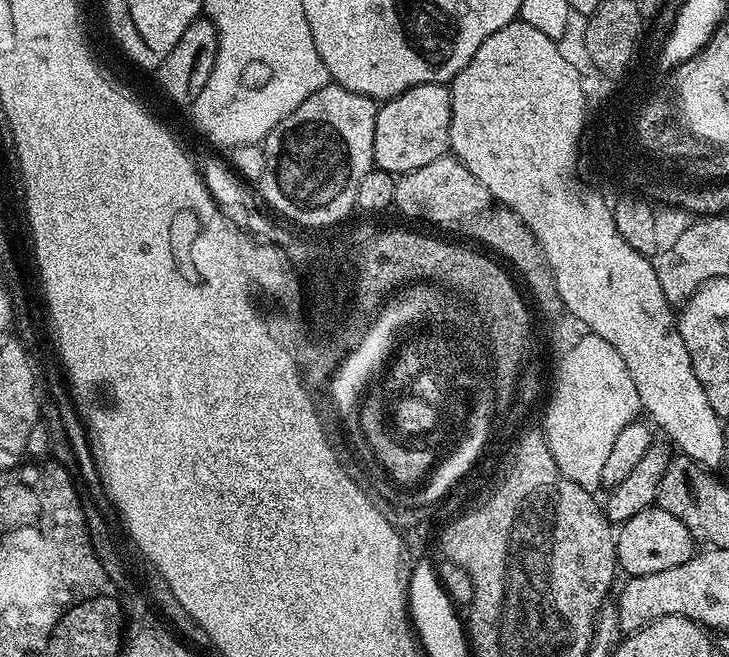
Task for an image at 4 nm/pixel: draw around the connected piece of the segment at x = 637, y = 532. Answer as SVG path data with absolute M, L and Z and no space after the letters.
M653 506L634 514L634 518L625 520L615 533L616 563L625 568L628 576L658 574L658 570L670 570L670 566L682 566L694 554L694 537L674 514L666 514L658 506Z

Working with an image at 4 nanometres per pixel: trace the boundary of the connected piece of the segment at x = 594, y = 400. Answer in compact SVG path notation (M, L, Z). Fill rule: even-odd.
M591 340L574 353L574 362L567 364L561 376L561 390L555 396L557 402L552 404L548 419L548 431L555 448L552 454L554 462L560 468L560 473L570 478L570 482L582 486L587 492L595 493L601 487L602 466L614 446L614 438L618 438L625 423L633 419L632 412L641 411L640 400L632 390L630 374L623 374L620 359L614 358Z

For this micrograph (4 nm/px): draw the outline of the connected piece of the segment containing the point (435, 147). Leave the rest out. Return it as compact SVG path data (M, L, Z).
M419 84L401 96L385 100L376 109L374 164L391 174L413 172L449 151L452 94L444 84Z

